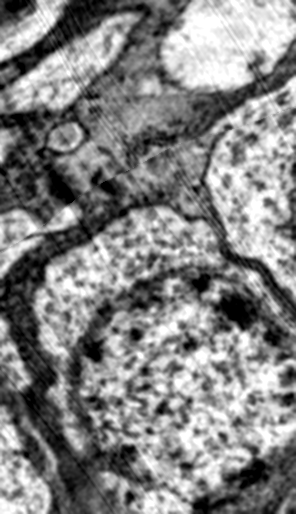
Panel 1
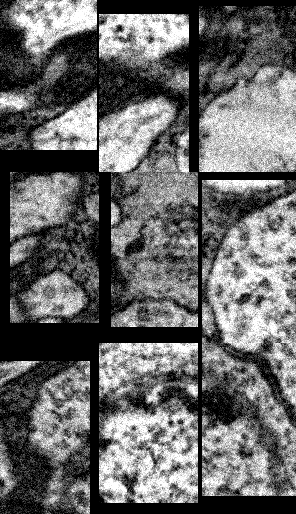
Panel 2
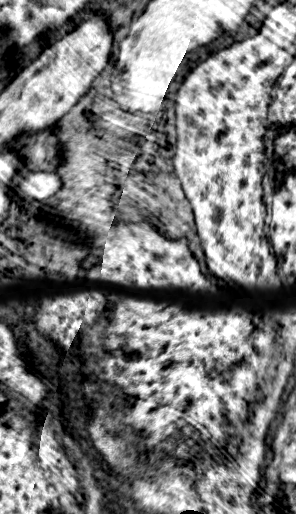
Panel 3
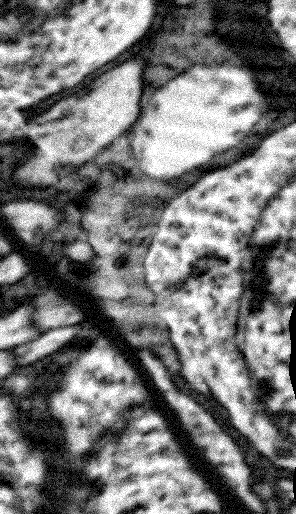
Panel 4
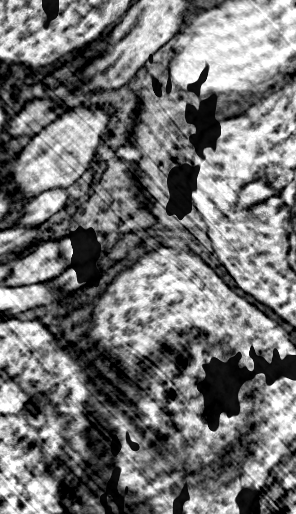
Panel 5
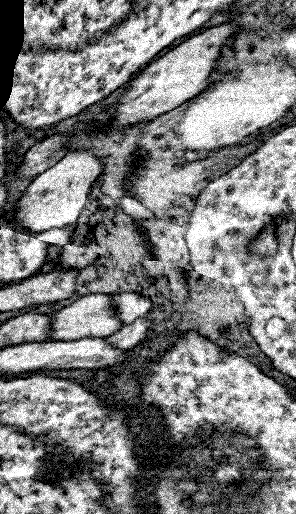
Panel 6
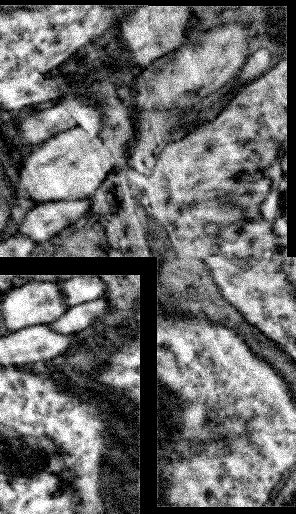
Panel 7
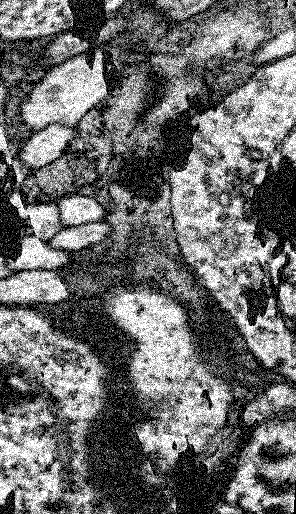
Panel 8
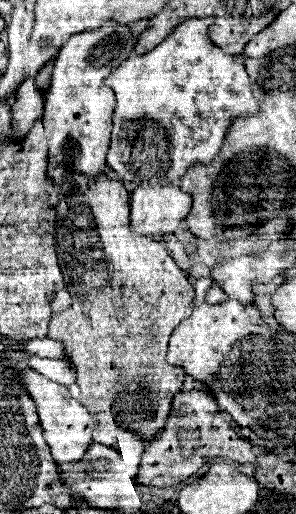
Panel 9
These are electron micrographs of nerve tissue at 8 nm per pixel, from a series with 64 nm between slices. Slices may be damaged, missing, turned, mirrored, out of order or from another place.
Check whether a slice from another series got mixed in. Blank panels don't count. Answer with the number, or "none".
9

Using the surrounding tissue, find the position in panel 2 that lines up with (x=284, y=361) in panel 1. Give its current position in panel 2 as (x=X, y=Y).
(x=271, y=461)

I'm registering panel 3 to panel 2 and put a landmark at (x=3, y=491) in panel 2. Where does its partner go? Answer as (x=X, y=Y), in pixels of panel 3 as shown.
(x=17, y=406)

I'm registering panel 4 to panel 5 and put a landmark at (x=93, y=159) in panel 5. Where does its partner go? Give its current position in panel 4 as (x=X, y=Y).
(x=50, y=249)

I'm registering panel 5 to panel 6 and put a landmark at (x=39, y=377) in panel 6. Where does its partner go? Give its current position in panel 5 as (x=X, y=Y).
(x=12, y=317)

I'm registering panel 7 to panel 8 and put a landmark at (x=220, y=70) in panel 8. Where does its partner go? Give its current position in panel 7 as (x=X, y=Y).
(x=197, y=101)

